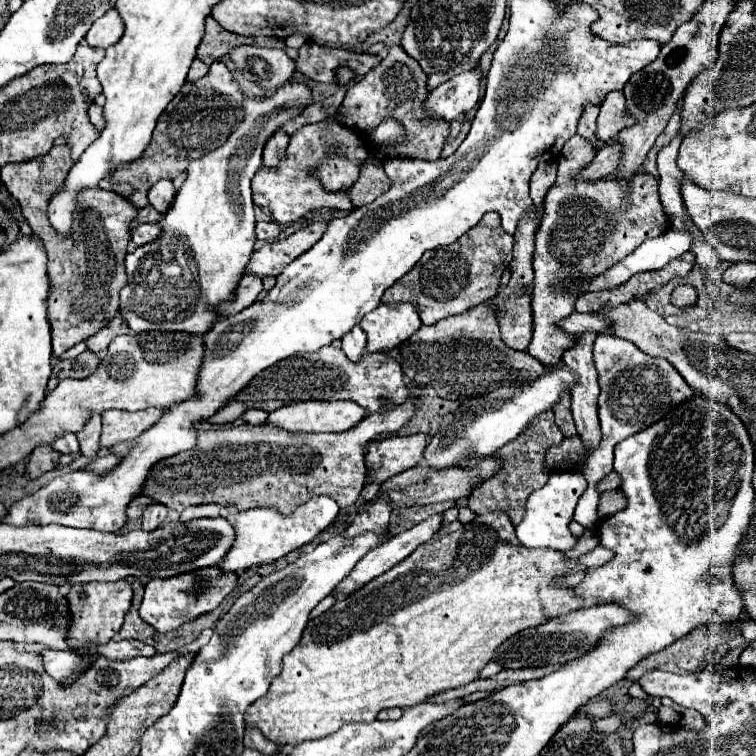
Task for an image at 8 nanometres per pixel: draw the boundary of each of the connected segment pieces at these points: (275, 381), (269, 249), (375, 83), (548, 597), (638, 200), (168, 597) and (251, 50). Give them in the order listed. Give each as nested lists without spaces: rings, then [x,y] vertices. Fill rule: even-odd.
[[[324,346],[314,354],[300,354],[282,360],[280,364],[264,370],[262,376],[256,376],[256,380],[252,380],[252,384],[248,384],[248,388],[236,396],[236,400],[248,404],[250,408],[260,408],[264,412],[274,412],[290,402],[302,400],[352,400],[370,412],[380,412],[380,408],[384,408],[384,400],[398,406],[404,404],[406,398],[408,386],[404,382],[402,368],[388,354],[366,352],[364,358],[354,364],[336,346]]]
[[[314,222],[298,232],[294,232],[292,236],[284,238],[284,240],[276,240],[272,244],[264,244],[260,250],[256,250],[250,258],[250,264],[246,268],[246,274],[256,274],[260,278],[264,276],[278,276],[282,274],[282,270],[296,260],[300,254],[308,252],[316,240],[322,238],[322,234],[326,232],[328,222]]]
[[[392,46],[388,50],[388,56],[374,70],[370,70],[360,82],[348,88],[346,98],[338,108],[334,120],[354,130],[364,140],[364,146],[368,148],[368,152],[382,162],[398,158],[398,154],[404,154],[406,158],[416,158],[416,160],[438,160],[444,140],[450,134],[450,124],[442,118],[428,116],[422,112],[422,104],[426,96],[428,96],[428,76],[420,68],[420,64],[412,56],[408,56],[400,46]],[[386,118],[394,118],[396,122],[402,124],[404,140],[394,142],[390,146],[372,144],[370,134]]]
[[[498,510],[498,512],[484,514],[484,516],[476,516],[472,522],[464,524],[460,530],[456,530],[456,532],[452,532],[448,536],[434,538],[434,540],[428,540],[428,542],[420,544],[420,548],[416,548],[400,564],[396,564],[394,568],[390,568],[388,572],[384,572],[382,576],[378,576],[376,580],[368,582],[358,592],[346,596],[344,600],[338,600],[322,616],[310,620],[308,626],[306,626],[306,630],[304,630],[304,636],[302,636],[300,644],[288,656],[284,656],[284,666],[282,666],[280,676],[276,676],[276,680],[270,684],[270,690],[266,692],[266,696],[262,696],[260,700],[256,700],[256,704],[250,706],[250,710],[246,712],[244,720],[248,724],[258,726],[268,740],[272,740],[272,742],[276,742],[280,746],[284,746],[284,744],[296,746],[296,744],[300,744],[304,740],[314,740],[314,738],[328,736],[328,734],[340,730],[348,722],[374,722],[376,716],[378,716],[378,712],[384,710],[384,708],[394,708],[394,706],[408,708],[408,706],[414,706],[418,702],[424,702],[432,694],[438,694],[442,690],[458,688],[462,684],[468,684],[468,682],[472,682],[472,680],[478,678],[480,670],[496,656],[496,650],[500,648],[500,644],[504,640],[508,640],[510,636],[514,636],[514,634],[518,634],[518,632],[522,632],[526,628],[536,628],[536,626],[544,624],[550,618],[558,618],[558,616],[570,614],[570,612],[580,610],[580,608],[590,608],[590,606],[602,604],[600,600],[586,600],[584,596],[576,594],[574,588],[556,586],[554,580],[560,578],[560,576],[566,576],[570,572],[576,572],[576,570],[588,572],[588,570],[600,568],[602,564],[606,564],[610,560],[612,560],[612,552],[608,548],[602,548],[602,546],[596,546],[592,552],[588,552],[588,554],[584,554],[584,556],[580,556],[576,560],[566,558],[562,552],[552,550],[552,548],[524,548],[520,544],[520,540],[516,538],[516,528],[510,522],[508,514],[504,514],[504,512]]]
[[[574,136],[568,144],[564,144],[564,152],[560,154],[558,178],[554,186],[548,190],[544,200],[544,218],[536,232],[536,250],[534,250],[534,292],[532,292],[532,310],[534,310],[534,336],[528,346],[528,352],[546,366],[556,368],[562,364],[564,350],[576,344],[576,336],[568,334],[558,326],[560,320],[568,318],[574,312],[576,290],[566,290],[576,280],[590,282],[598,274],[602,274],[608,266],[620,262],[634,248],[638,248],[644,240],[656,238],[670,230],[670,220],[662,208],[658,196],[658,180],[648,172],[636,172],[630,180],[616,178],[600,178],[600,180],[584,180],[580,172],[594,160],[596,150],[582,136]]]
[[[216,566],[180,574],[168,580],[150,580],[146,584],[144,600],[140,606],[140,618],[158,632],[170,632],[172,628],[178,628],[180,624],[190,622],[218,608],[218,604],[234,590],[234,586],[236,586],[236,574],[222,574]]]
[[[240,46],[236,52],[230,52],[230,58],[246,80],[262,88],[278,88],[286,84],[296,70],[294,60],[290,60],[284,50],[276,48]]]

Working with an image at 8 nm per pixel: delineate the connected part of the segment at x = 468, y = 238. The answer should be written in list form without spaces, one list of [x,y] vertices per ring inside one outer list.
[[[490,212],[480,224],[476,224],[476,228],[472,228],[472,232],[466,232],[460,240],[456,240],[456,244],[426,252],[408,276],[402,276],[384,292],[382,304],[410,302],[424,324],[436,324],[448,316],[468,312],[470,308],[496,296],[500,276],[512,262],[512,246],[514,238],[504,232],[500,216]]]

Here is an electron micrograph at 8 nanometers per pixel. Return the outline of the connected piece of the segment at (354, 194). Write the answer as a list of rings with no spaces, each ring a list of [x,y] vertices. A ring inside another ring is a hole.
[[[366,162],[366,166],[362,168],[360,178],[350,188],[350,200],[352,200],[354,206],[366,206],[372,200],[376,200],[378,196],[382,196],[384,192],[388,192],[390,190],[390,184],[392,182],[384,174],[382,164]]]

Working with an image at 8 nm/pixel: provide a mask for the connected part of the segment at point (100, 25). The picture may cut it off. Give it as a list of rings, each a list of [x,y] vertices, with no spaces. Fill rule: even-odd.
[[[112,8],[104,16],[94,20],[94,24],[90,26],[90,30],[86,34],[86,40],[88,40],[88,44],[98,46],[98,48],[110,48],[112,44],[116,44],[120,40],[122,34],[124,34],[124,22],[122,22],[118,10]]]

